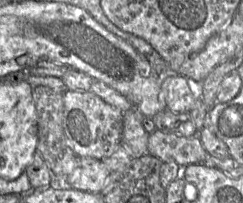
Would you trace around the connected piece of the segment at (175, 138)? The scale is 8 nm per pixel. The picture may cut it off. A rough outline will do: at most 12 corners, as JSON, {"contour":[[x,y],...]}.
{"contour":[[158,129],[148,154],[179,166],[202,163],[208,155],[198,135]]}

